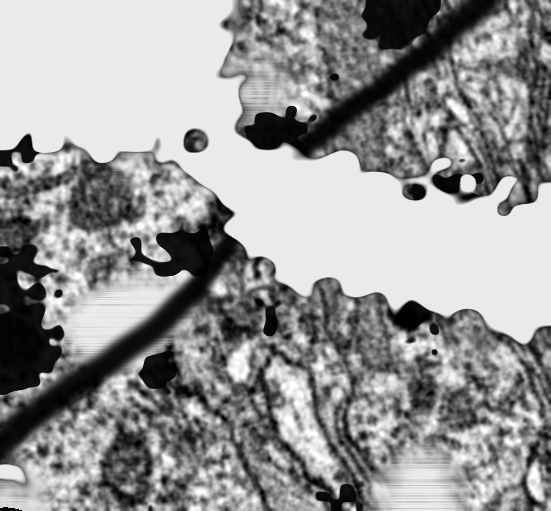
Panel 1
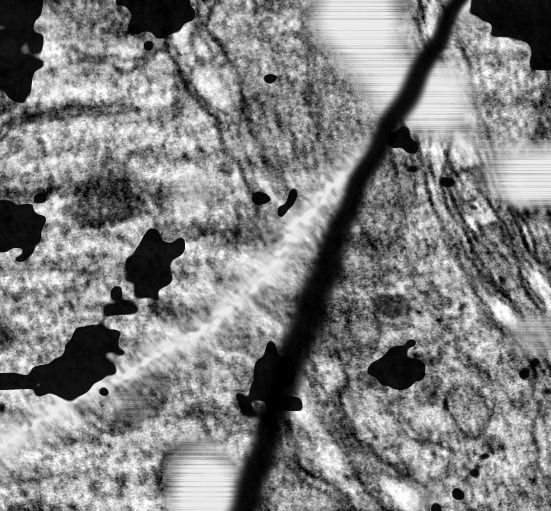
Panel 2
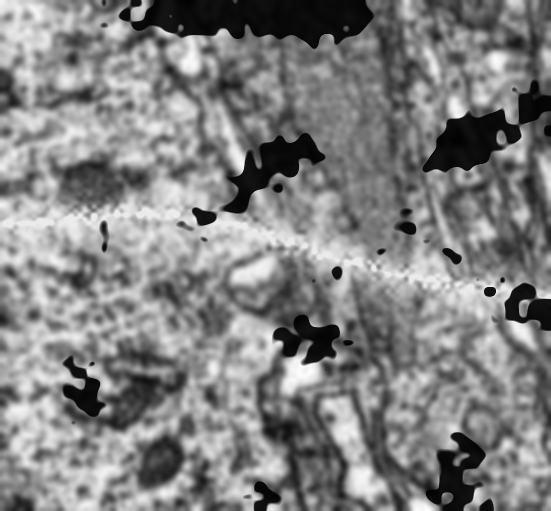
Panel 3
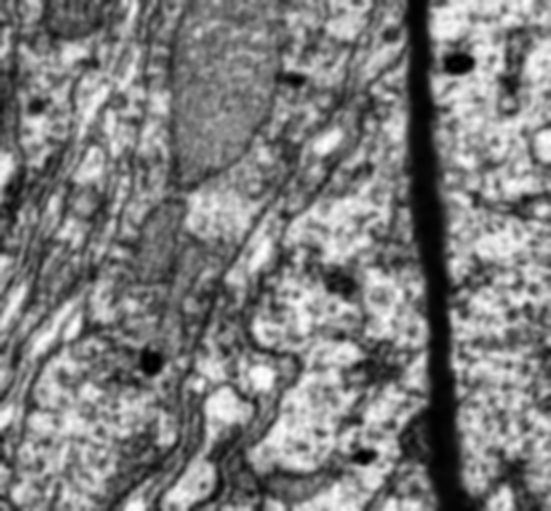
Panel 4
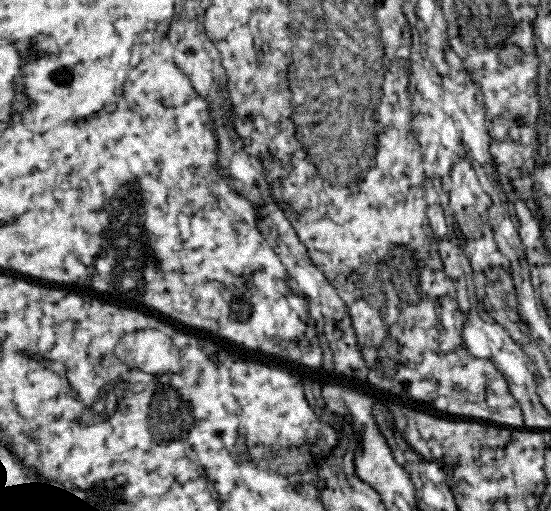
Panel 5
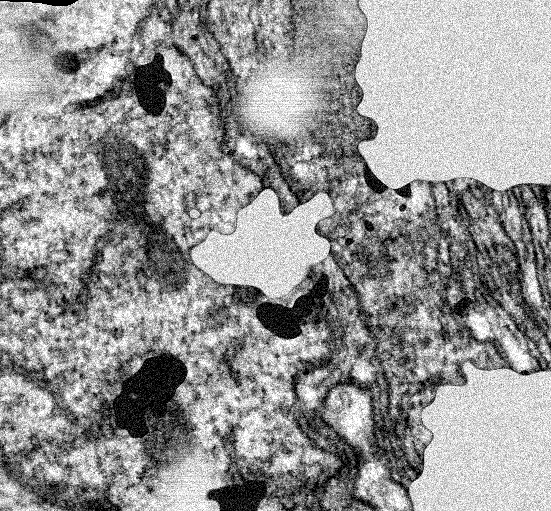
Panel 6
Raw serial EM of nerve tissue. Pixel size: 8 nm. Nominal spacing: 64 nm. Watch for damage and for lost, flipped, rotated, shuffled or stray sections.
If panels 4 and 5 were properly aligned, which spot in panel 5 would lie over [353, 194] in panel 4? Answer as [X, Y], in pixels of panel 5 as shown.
[219, 223]

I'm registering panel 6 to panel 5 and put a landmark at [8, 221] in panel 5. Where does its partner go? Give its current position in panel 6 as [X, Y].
[12, 205]

